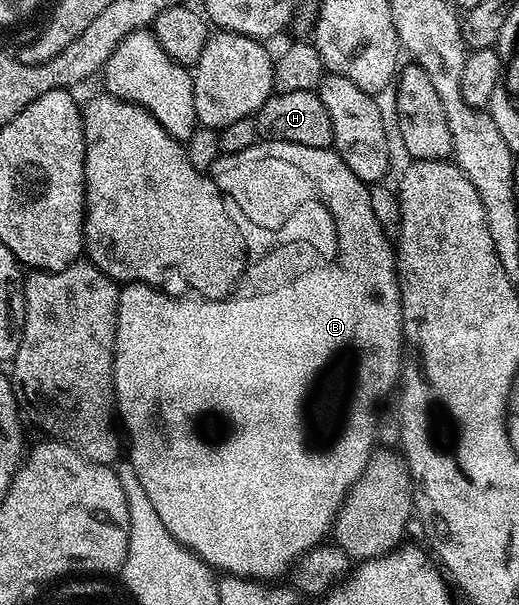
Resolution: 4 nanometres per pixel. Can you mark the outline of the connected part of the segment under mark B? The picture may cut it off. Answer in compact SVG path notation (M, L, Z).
M274 139L256 141L234 155L222 154L213 162L211 178L225 202L238 204L237 215L251 217L247 223L271 227L285 221L289 227L289 243L315 245L317 265L326 268L308 272L274 294L266 293L264 297L256 295L253 299L237 303L204 297L174 297L145 283L124 284L119 290L117 336L113 346L113 392L117 395L115 411L124 434L125 431L129 434L127 462L135 469L135 477L139 477L155 513L159 513L159 521L167 525L167 533L195 552L214 572L237 575L243 579L277 581L301 556L318 546L324 535L326 538L330 534L346 493L355 485L375 450L373 438L377 435L377 406L392 387L394 390L398 386L402 377L403 340L395 247L383 233L379 221L375 221L369 187L359 181L359 177L343 165L337 152L329 147L308 147Z

